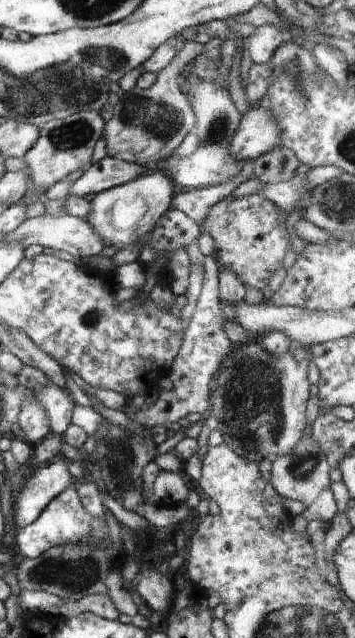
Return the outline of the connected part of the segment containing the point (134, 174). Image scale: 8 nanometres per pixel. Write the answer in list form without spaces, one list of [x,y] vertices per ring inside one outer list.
[[[106,155],[103,159],[93,163],[84,174],[74,180],[68,195],[84,196],[97,194],[115,188],[116,186],[134,181],[152,168],[130,163],[120,158]]]

